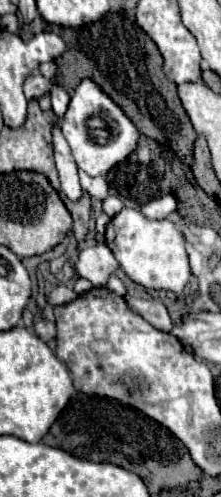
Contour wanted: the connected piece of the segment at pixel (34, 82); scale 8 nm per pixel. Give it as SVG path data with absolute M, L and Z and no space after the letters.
M38 73L38 75L30 75L30 77L26 77L24 95L26 95L26 97L36 97L36 99L40 99L42 93L50 91L50 87L52 87L52 81L50 81L50 79L42 77L40 73Z

